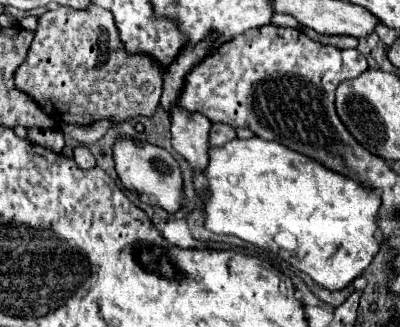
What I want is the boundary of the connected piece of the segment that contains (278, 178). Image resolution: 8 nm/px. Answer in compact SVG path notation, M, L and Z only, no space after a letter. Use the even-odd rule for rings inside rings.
M252 136L248 140L234 138L224 146L210 146L208 166L202 172L194 172L192 182L196 194L208 194L202 204L204 228L216 234L232 234L254 246L276 252L282 260L308 274L326 290L346 288L372 262L372 250L378 250L376 212L380 208L380 192L362 188L358 182L326 170L316 160L292 152L278 142ZM282 230L296 236L298 250L276 250L274 236Z

